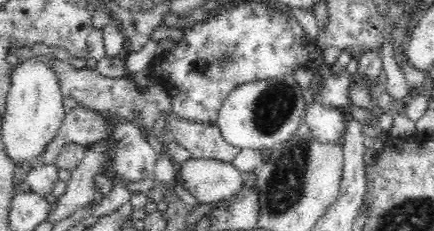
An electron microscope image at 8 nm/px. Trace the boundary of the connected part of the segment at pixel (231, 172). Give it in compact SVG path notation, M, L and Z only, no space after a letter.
M190 158L177 166L183 186L201 203L223 202L244 187L244 173L234 164L217 159Z

